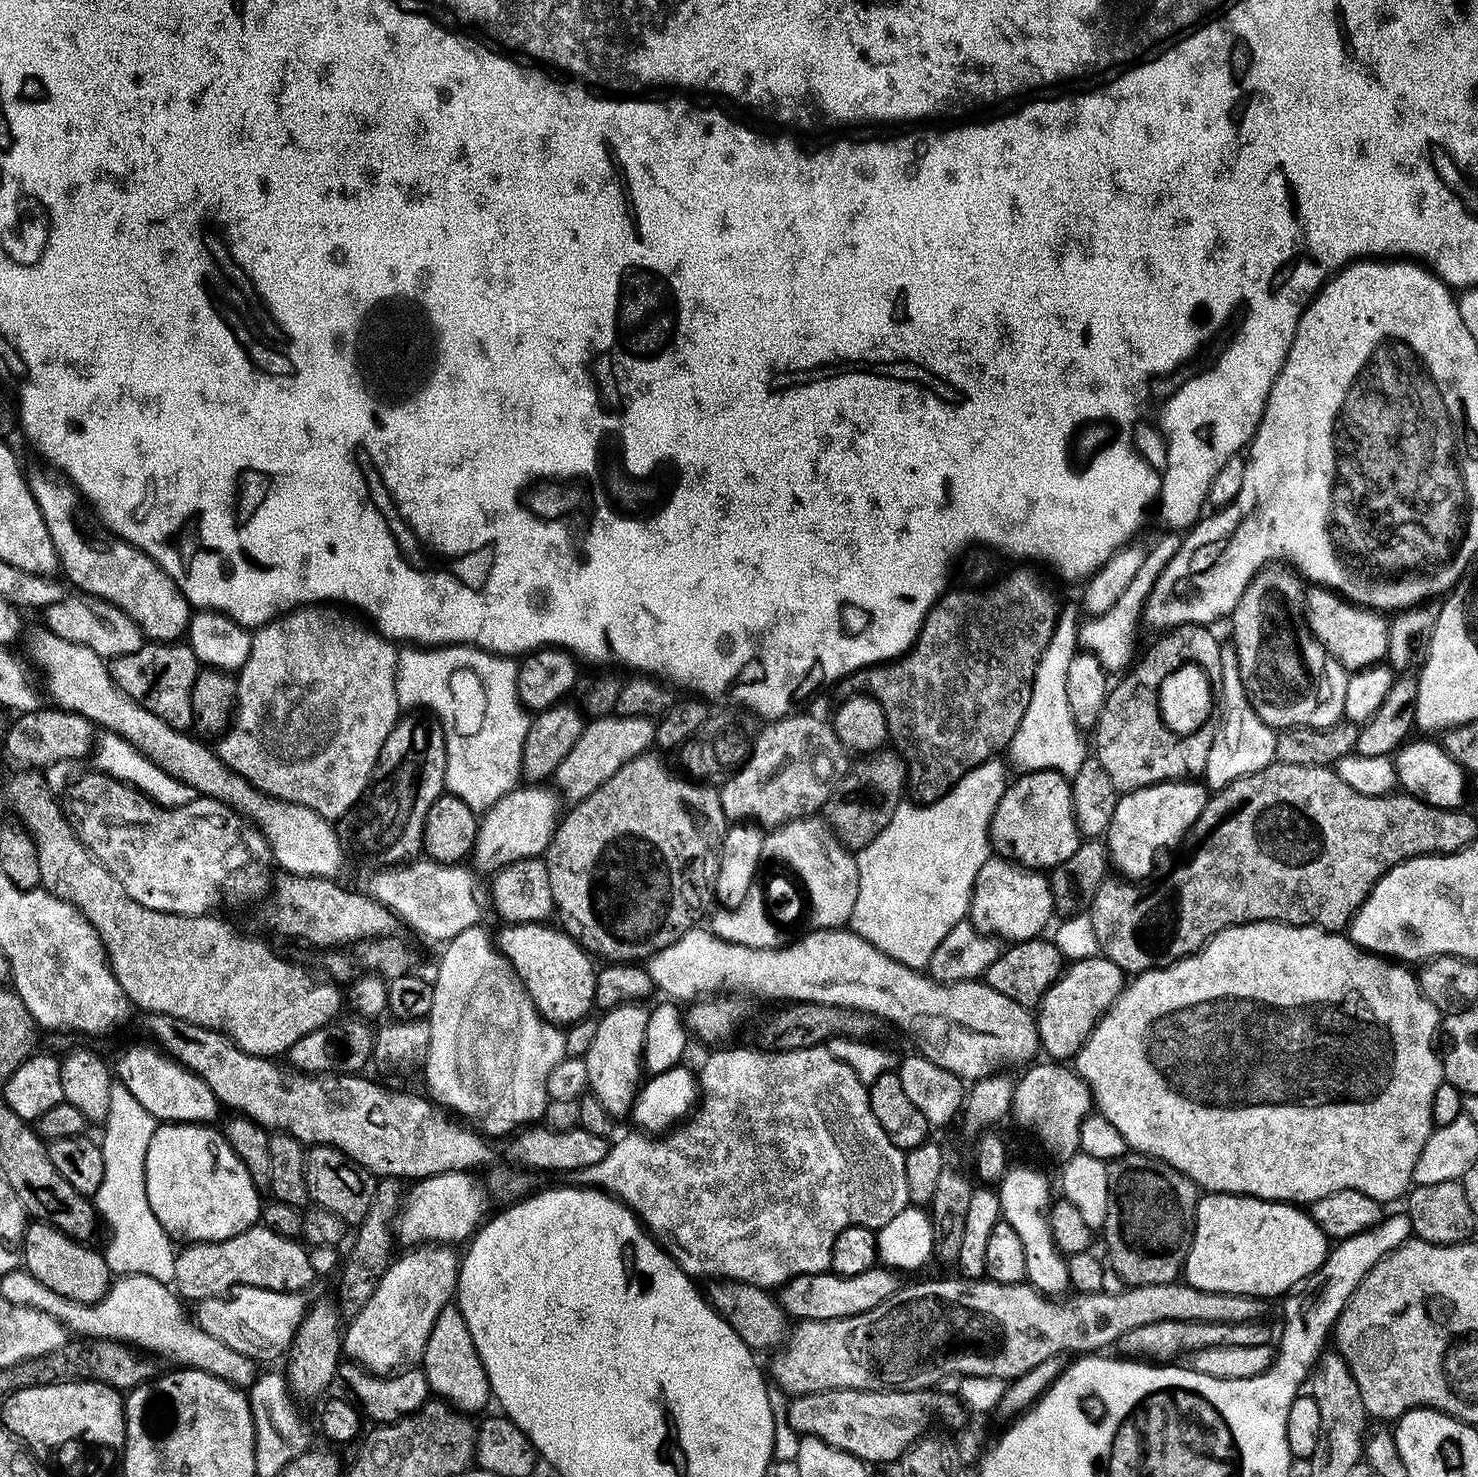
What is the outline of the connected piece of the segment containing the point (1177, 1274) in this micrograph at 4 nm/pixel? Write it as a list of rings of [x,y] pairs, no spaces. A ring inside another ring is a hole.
[[[1129,1151],[1117,1160],[1107,1161],[1110,1190],[1108,1191],[1108,1213],[1102,1229],[1108,1243],[1107,1263],[1121,1276],[1128,1286],[1158,1286],[1174,1284],[1181,1279],[1184,1263],[1192,1245],[1192,1235],[1196,1229],[1196,1207],[1202,1192],[1186,1174],[1174,1170],[1166,1162],[1153,1156],[1142,1156]]]

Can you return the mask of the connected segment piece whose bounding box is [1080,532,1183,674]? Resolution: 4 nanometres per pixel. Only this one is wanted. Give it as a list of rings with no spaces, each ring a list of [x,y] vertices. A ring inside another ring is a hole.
[[[1168,532],[1148,551],[1148,556],[1139,567],[1133,581],[1126,586],[1125,593],[1115,602],[1110,610],[1103,612],[1100,616],[1087,617],[1080,626],[1080,644],[1085,651],[1092,652],[1098,656],[1104,670],[1110,674],[1115,674],[1120,670],[1125,671],[1135,657],[1134,648],[1136,646],[1136,630],[1140,627],[1144,605],[1148,596],[1155,586],[1159,574],[1164,570],[1168,562],[1174,558],[1178,552],[1183,537],[1176,532]]]

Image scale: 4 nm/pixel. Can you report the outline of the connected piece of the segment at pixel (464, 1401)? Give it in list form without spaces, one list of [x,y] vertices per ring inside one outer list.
[[[455,1303],[445,1304],[442,1314],[434,1318],[434,1330],[430,1330],[430,1338],[426,1338],[422,1371],[428,1379],[429,1389],[465,1414],[482,1411],[488,1400],[490,1404],[492,1387],[488,1375],[474,1346],[474,1338],[470,1338],[470,1326],[466,1326],[466,1318],[462,1318],[462,1310]]]

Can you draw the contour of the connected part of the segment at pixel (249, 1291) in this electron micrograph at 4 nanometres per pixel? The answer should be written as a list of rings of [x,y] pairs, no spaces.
[[[258,1286],[231,1288],[225,1295],[211,1296],[195,1305],[195,1323],[230,1350],[248,1356],[253,1362],[283,1357],[292,1346],[304,1313],[310,1307],[307,1295],[299,1292],[275,1292]]]

